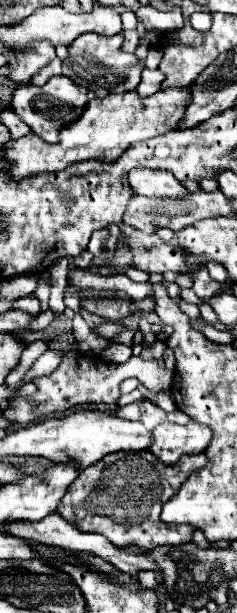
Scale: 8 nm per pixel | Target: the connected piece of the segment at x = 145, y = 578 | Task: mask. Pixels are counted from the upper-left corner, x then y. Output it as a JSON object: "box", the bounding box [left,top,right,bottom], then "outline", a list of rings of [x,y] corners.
{"box":[137,572,161,590],"outline":[[[139,572],[137,580],[139,580],[141,588],[149,588],[149,590],[153,590],[155,586],[161,584],[161,574],[159,574],[159,572]]]}

